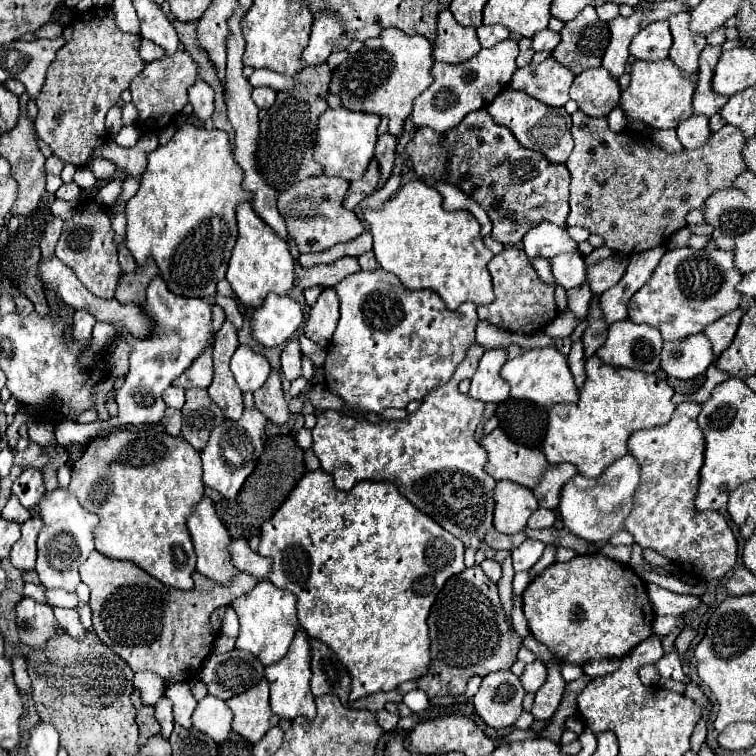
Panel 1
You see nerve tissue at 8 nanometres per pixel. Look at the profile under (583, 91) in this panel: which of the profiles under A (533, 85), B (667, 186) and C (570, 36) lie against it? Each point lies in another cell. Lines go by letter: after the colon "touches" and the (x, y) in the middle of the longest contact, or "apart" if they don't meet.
A: touches (569, 88)
B: touches (591, 116)
C: touches (587, 69)

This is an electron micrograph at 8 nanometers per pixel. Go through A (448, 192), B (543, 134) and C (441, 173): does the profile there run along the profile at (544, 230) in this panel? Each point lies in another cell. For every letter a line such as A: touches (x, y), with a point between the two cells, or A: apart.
A: apart
B: apart
C: touches (542, 222)

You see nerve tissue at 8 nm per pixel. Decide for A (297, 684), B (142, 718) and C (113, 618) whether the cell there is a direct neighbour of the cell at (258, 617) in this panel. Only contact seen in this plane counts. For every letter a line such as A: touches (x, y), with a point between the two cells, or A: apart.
A: touches (287, 649)
B: apart
C: touches (242, 594)

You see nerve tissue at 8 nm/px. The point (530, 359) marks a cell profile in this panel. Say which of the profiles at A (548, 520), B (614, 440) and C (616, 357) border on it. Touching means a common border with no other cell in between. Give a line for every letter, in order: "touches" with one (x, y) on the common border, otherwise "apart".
A: apart
B: touches (566, 403)
C: apart

